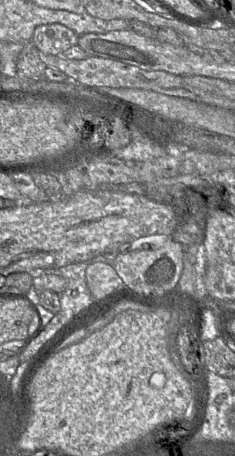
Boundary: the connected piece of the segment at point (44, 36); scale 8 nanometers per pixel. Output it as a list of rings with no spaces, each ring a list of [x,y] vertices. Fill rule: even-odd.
[[[59,24],[38,26],[33,33],[32,43],[36,48],[47,54],[60,55],[68,48],[77,45],[79,35],[68,27]]]

